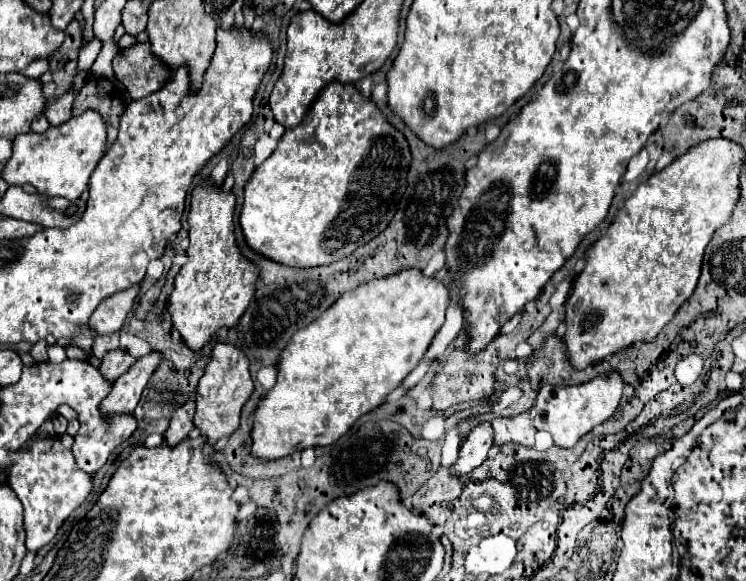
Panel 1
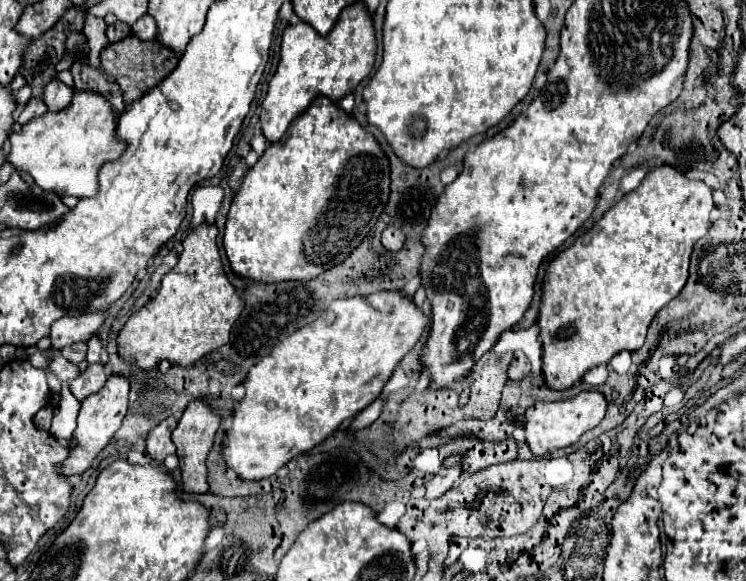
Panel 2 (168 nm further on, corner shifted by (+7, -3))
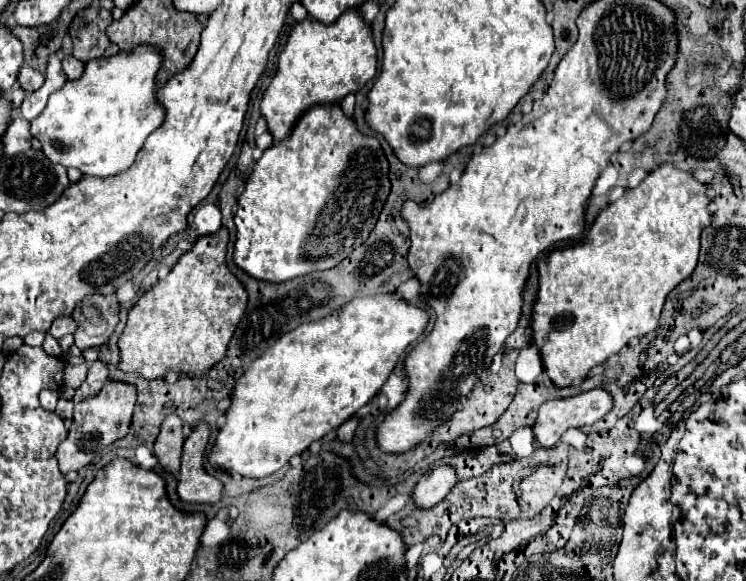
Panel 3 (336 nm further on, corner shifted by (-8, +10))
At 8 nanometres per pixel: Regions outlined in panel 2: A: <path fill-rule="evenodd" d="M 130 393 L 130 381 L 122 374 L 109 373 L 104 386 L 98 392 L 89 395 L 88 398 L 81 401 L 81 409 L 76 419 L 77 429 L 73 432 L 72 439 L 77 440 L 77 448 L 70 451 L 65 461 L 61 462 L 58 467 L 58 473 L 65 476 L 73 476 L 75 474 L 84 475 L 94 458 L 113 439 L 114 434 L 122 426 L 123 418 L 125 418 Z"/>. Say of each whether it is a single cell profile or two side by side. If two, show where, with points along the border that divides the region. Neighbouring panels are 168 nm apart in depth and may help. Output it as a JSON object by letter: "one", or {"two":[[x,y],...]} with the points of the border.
{"A":"one"}

